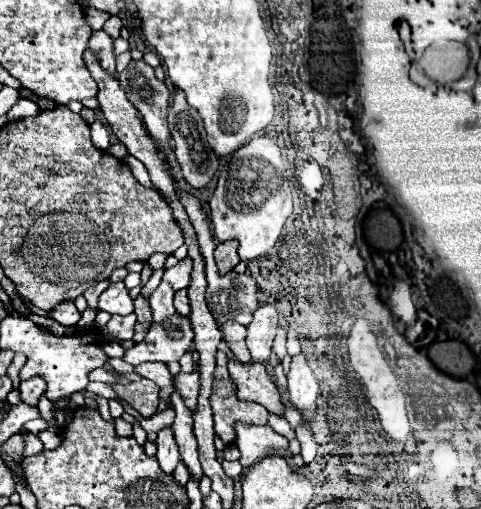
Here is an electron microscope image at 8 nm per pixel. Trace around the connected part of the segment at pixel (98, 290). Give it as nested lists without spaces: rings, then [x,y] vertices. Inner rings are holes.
[[[100,282],[100,284],[96,284],[96,286],[92,286],[92,288],[88,288],[86,292],[84,292],[84,298],[86,298],[86,302],[88,302],[88,308],[92,308],[92,310],[96,310],[98,308],[98,296],[106,290],[106,282]]]

